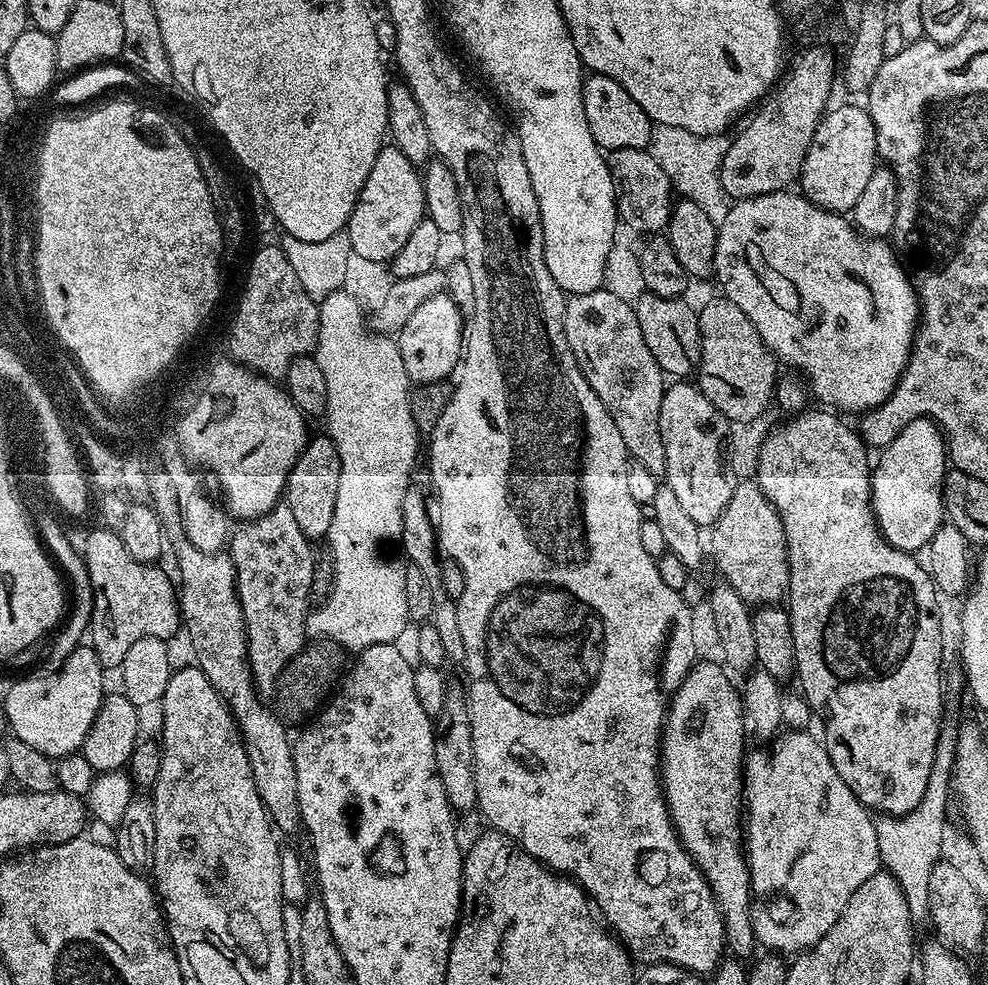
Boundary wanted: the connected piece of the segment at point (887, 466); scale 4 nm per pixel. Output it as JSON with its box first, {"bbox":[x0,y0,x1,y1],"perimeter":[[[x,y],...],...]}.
{"bbox":[872,416,946,554],"perimeter":[[[919,416],[910,422],[890,442],[888,447],[879,453],[880,461],[875,461],[872,473],[872,513],[876,516],[876,525],[880,533],[894,546],[903,552],[913,554],[927,549],[930,538],[934,538],[934,530],[938,530],[945,523],[944,514],[944,473],[946,471],[946,445],[940,425],[927,416]]]}

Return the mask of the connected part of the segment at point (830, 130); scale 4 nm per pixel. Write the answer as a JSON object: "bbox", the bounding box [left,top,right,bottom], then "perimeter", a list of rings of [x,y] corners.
{"bbox":[798,104,878,214],"perimeter":[[[844,104],[841,108],[834,108],[825,111],[818,130],[814,130],[810,150],[806,150],[806,158],[802,162],[798,188],[819,208],[848,214],[854,202],[858,202],[862,190],[866,190],[866,182],[870,182],[870,174],[878,166],[876,135],[867,107]]]}

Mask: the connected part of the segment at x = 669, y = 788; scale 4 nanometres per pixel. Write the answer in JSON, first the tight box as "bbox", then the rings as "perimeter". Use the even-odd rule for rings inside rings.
{"bbox":[660,660,758,962],"perimeter":[[[703,660],[693,664],[688,679],[671,701],[660,745],[662,783],[666,789],[668,811],[672,813],[676,833],[683,839],[700,871],[707,876],[712,891],[720,902],[727,947],[735,959],[748,962],[753,959],[752,951],[758,948],[758,941],[754,907],[752,908],[752,879],[748,873],[748,857],[742,851],[742,769],[746,759],[744,701],[737,685],[736,688],[732,685],[733,677],[727,671],[719,663],[716,665],[712,660]]]}

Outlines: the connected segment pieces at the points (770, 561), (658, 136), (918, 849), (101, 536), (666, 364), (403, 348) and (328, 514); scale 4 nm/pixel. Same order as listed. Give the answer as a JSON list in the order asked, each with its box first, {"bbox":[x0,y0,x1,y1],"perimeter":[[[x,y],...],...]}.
[{"bbox":[710,482,790,606],"perimeter":[[[754,482],[737,483],[726,510],[711,525],[710,556],[716,559],[723,583],[729,584],[749,606],[776,606],[788,595],[790,566],[786,530],[780,513]]]},{"bbox":[646,123,732,226],"perimeter":[[[658,123],[652,127],[646,151],[654,158],[654,162],[665,170],[673,189],[681,197],[702,207],[706,216],[718,226],[725,220],[732,205],[732,201],[722,189],[720,176],[721,160],[730,145],[732,145],[732,139],[727,133],[698,136],[678,126]]]},{"bbox":[875,714,960,921],"perimeter":[[[951,714],[945,715],[940,722],[940,733],[936,743],[936,764],[932,767],[930,782],[926,786],[926,794],[922,794],[922,802],[905,816],[875,817],[878,834],[878,850],[881,865],[902,886],[906,894],[906,906],[910,906],[913,921],[929,919],[928,903],[930,902],[930,878],[937,871],[940,851],[944,848],[944,823],[948,820],[948,800],[950,804],[950,785],[952,771],[956,769],[956,747],[960,724]]]},{"bbox":[82,527,181,670],"perimeter":[[[97,527],[84,536],[89,546],[82,552],[92,587],[90,647],[98,654],[105,670],[116,670],[124,661],[126,650],[138,638],[171,641],[172,635],[181,631],[180,601],[173,577],[171,580],[156,564],[143,564],[130,558],[122,546],[119,531]]]},{"bbox":[634,291,702,378],"perimeter":[[[644,291],[634,302],[638,326],[642,326],[642,338],[650,346],[650,354],[669,377],[688,378],[700,366],[702,342],[700,341],[700,318],[695,307],[691,308],[684,298],[662,298]]]},{"bbox":[398,291,466,385],"perimeter":[[[447,291],[427,299],[411,314],[410,322],[406,322],[406,326],[402,326],[398,333],[402,366],[406,366],[409,381],[417,385],[433,384],[457,371],[466,347],[466,324],[460,319],[460,307],[452,301]]]},{"bbox":[286,434,340,542],"perimeter":[[[327,434],[321,436],[313,435],[307,446],[302,450],[302,454],[294,462],[294,466],[288,475],[288,487],[286,489],[286,502],[290,510],[294,510],[294,519],[298,521],[302,534],[313,542],[323,541],[330,530],[330,522],[334,522],[334,502],[338,502],[338,478],[340,477],[340,459],[336,443]]]}]

